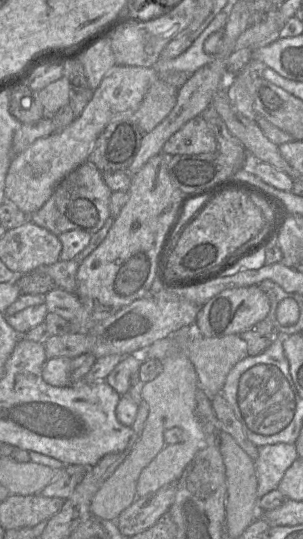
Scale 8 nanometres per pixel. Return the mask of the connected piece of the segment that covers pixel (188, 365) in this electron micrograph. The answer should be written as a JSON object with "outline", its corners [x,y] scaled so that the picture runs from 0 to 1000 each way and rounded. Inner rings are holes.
{"outline":[[[644,601],[594,609],[554,625],[518,631],[485,646],[472,646],[459,655],[472,666],[528,666],[538,686],[505,705],[469,711],[459,718],[469,742],[485,748],[492,759],[485,779],[462,811],[432,829],[413,853],[337,898],[300,928],[297,952],[327,965],[383,967],[399,950],[422,942],[452,922],[505,915],[531,904],[581,896],[591,891],[620,861],[677,827],[680,820],[680,803],[644,770],[653,722],[663,718],[693,735],[729,729],[759,686],[818,659],[815,636],[792,622],[762,620],[723,627],[680,627],[644,616]],[[571,792],[597,794],[607,800],[607,818],[574,826],[548,826],[541,801]]]}

